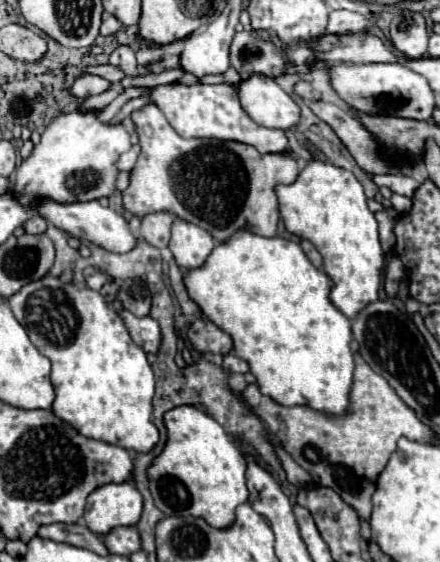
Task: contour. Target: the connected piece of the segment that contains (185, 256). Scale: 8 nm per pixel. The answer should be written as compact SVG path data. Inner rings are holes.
M175 219L169 249L183 271L199 269L215 249L215 239L201 227Z

